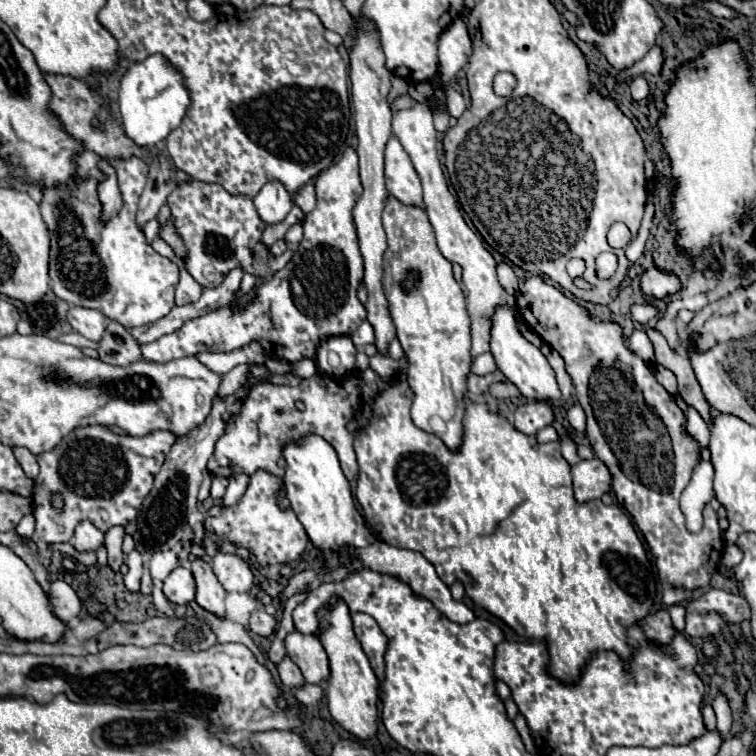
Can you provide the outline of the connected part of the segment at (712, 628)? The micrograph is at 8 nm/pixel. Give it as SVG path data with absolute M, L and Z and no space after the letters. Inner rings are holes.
M712 588L686 604L684 634L692 638L716 636L724 626L740 624L742 620L750 620L750 606L744 596Z

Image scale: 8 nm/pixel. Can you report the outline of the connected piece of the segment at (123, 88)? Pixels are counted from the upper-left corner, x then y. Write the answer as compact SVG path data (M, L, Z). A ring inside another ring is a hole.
M158 54L148 56L144 62L132 64L120 82L118 110L122 118L122 128L126 136L140 148L156 146L166 140L168 134L178 128L186 108L190 106L190 96L186 92L182 76Z

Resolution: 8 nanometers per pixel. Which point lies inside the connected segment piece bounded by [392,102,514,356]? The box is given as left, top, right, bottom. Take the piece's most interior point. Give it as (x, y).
(414, 128)

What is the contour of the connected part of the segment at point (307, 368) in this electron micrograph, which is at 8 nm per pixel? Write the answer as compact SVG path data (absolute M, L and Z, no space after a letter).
M306 358L306 360L300 360L298 364L292 364L292 372L300 378L312 378L316 374L316 366L310 358Z

